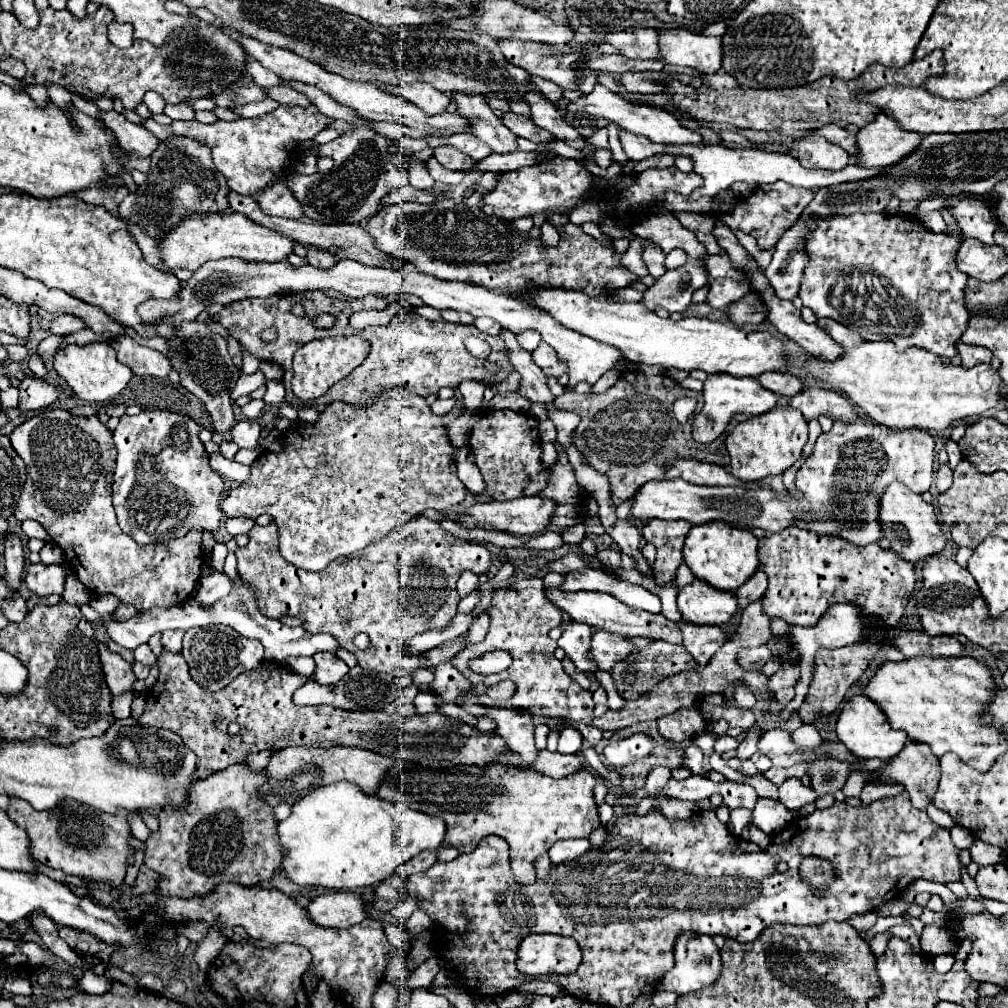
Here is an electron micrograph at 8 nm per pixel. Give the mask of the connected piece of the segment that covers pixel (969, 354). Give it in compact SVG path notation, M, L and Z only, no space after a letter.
M958 344L958 352L962 356L962 366L966 368L972 368L980 362L990 362L992 360L992 354L990 350L982 348L982 346L968 346L968 344Z

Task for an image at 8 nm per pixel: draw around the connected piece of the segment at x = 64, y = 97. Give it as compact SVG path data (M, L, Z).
M48 84L48 96L52 98L52 102L56 104L56 106L60 106L60 108L68 108L68 104L70 104L70 92L62 92L62 90L58 90L58 86L52 86L52 84Z

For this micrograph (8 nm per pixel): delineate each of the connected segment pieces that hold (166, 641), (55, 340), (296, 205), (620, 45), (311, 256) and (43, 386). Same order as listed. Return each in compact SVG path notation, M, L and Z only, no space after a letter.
M166 630L166 632L162 632L164 650L170 650L174 654L180 652L182 650L182 636L184 636L182 630Z
M48 336L48 338L44 338L40 344L38 344L38 348L36 348L36 354L40 356L40 360L46 360L46 358L50 358L56 350L58 350L58 346L62 344L62 342L72 342L72 338L58 338L58 336Z
M286 180L276 182L274 186L268 186L256 196L260 208L270 214L270 216L280 216L280 218L302 218L302 204L290 194L290 188L286 186Z
M638 28L626 32L610 32L604 36L604 42L612 44L626 58L656 60L658 58L658 40L656 30Z
M306 246L306 258L312 266L316 268L332 268L336 264L336 258L328 252L328 250L322 250L322 248L316 248L316 246Z
M36 376L24 378L18 390L20 390L20 404L18 404L20 410L48 408L60 396L60 392L58 392L58 388L54 384L50 384L46 380L40 380Z

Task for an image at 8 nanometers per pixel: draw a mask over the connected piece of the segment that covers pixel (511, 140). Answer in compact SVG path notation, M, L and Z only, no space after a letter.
M452 92L452 102L458 104L458 112L464 114L464 118L470 118L470 132L488 144L494 152L516 150L516 136L504 126L502 118L494 116L480 94Z

